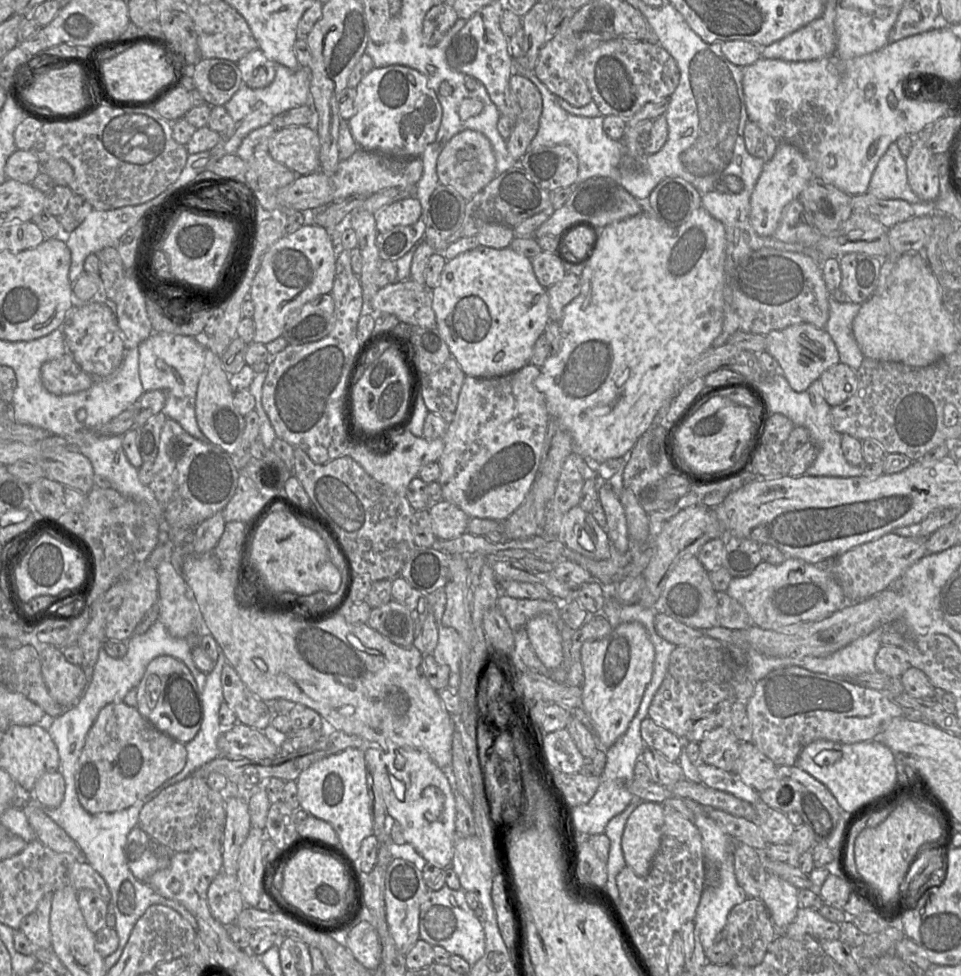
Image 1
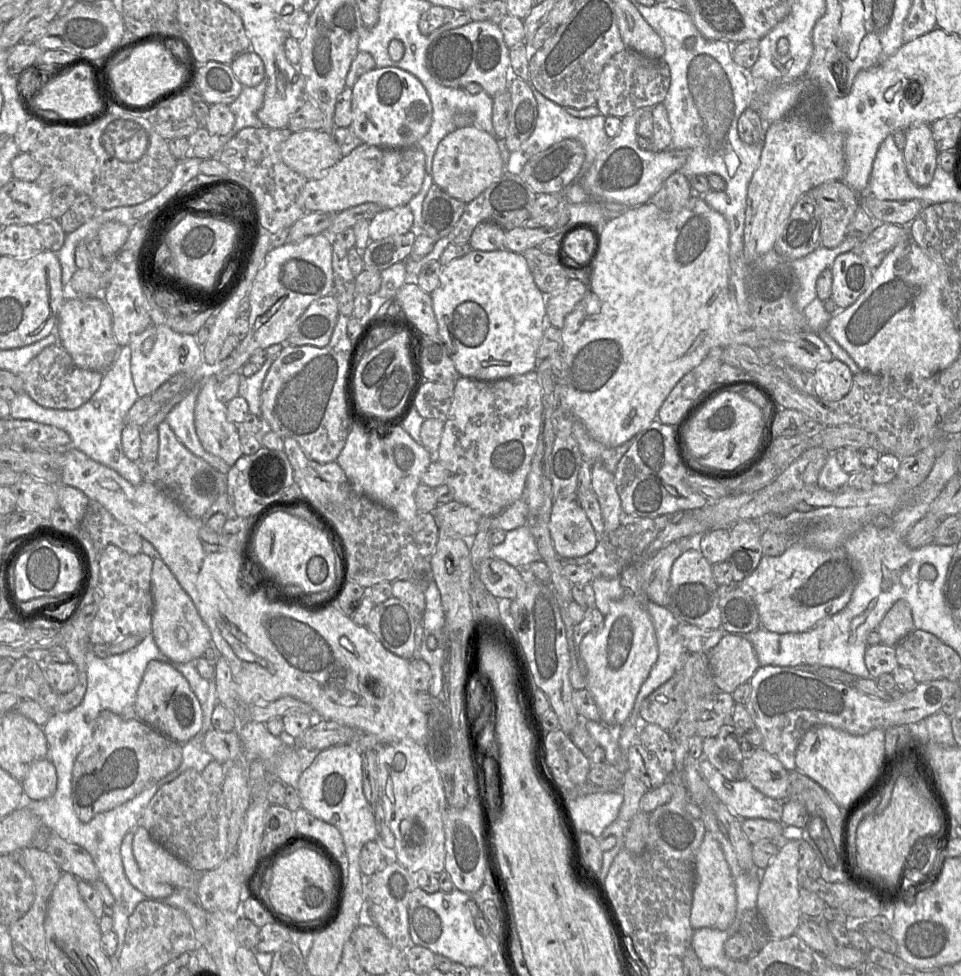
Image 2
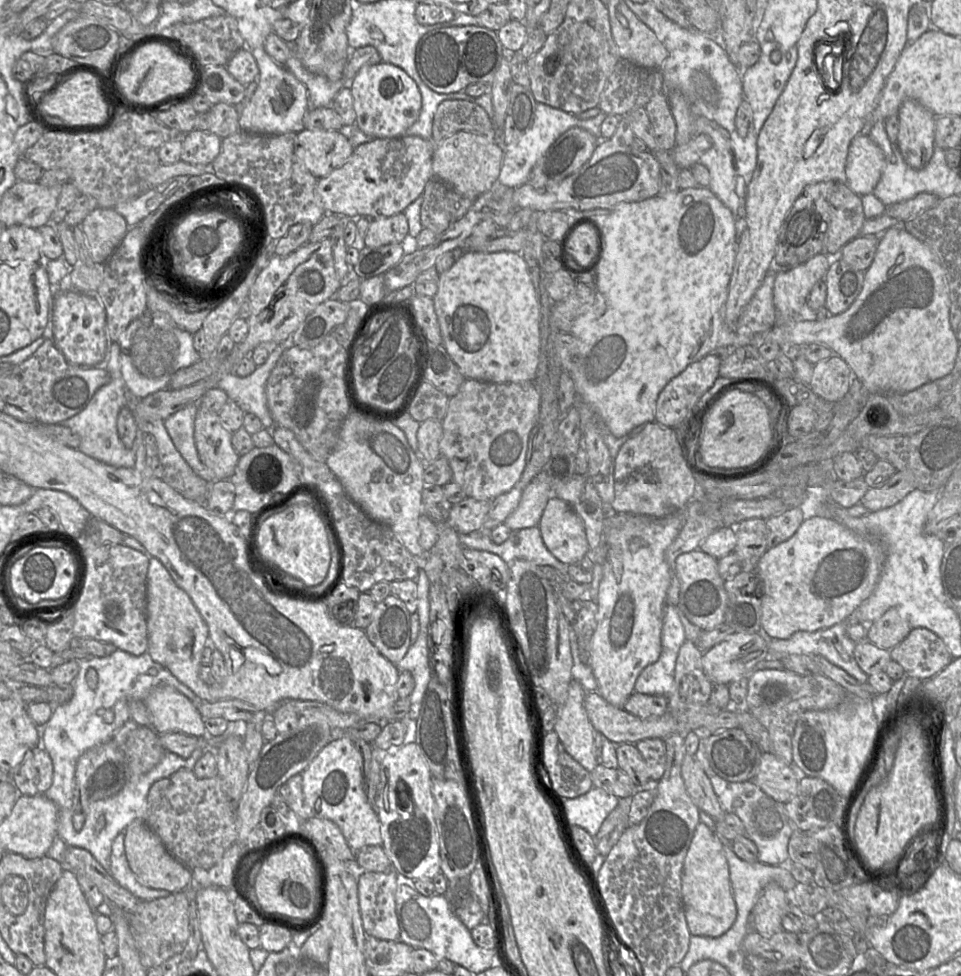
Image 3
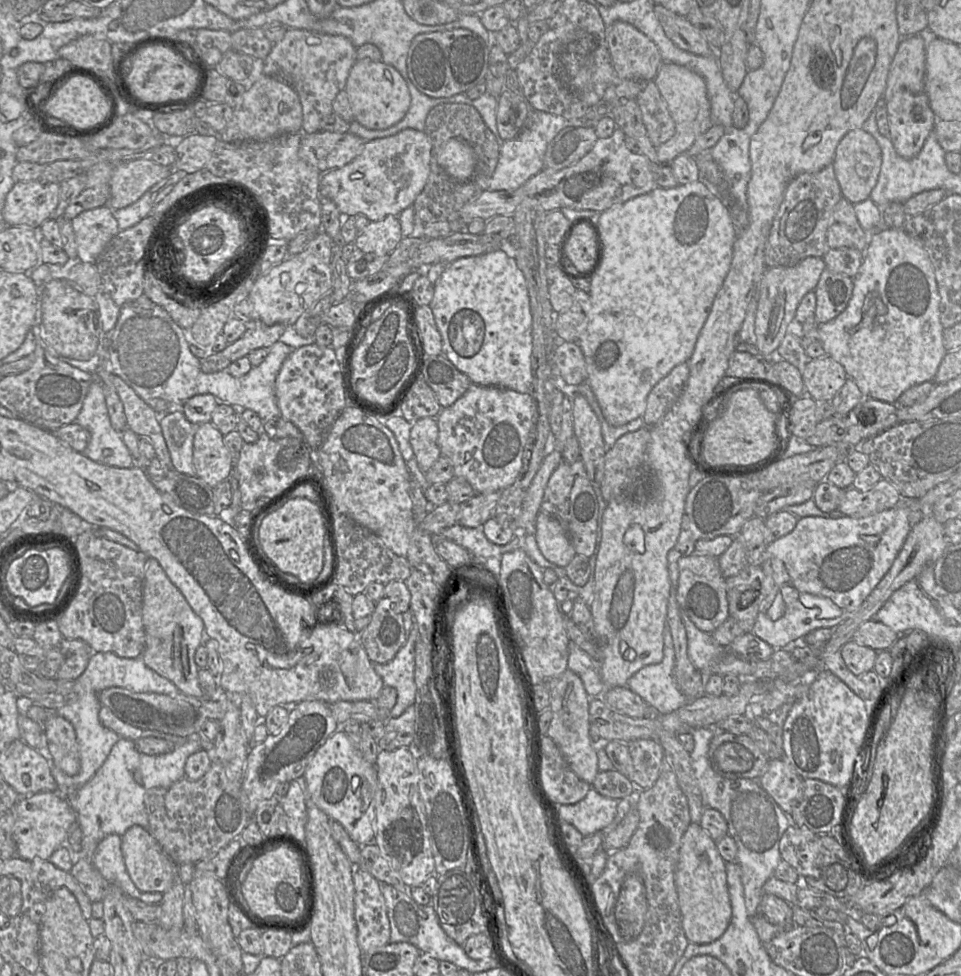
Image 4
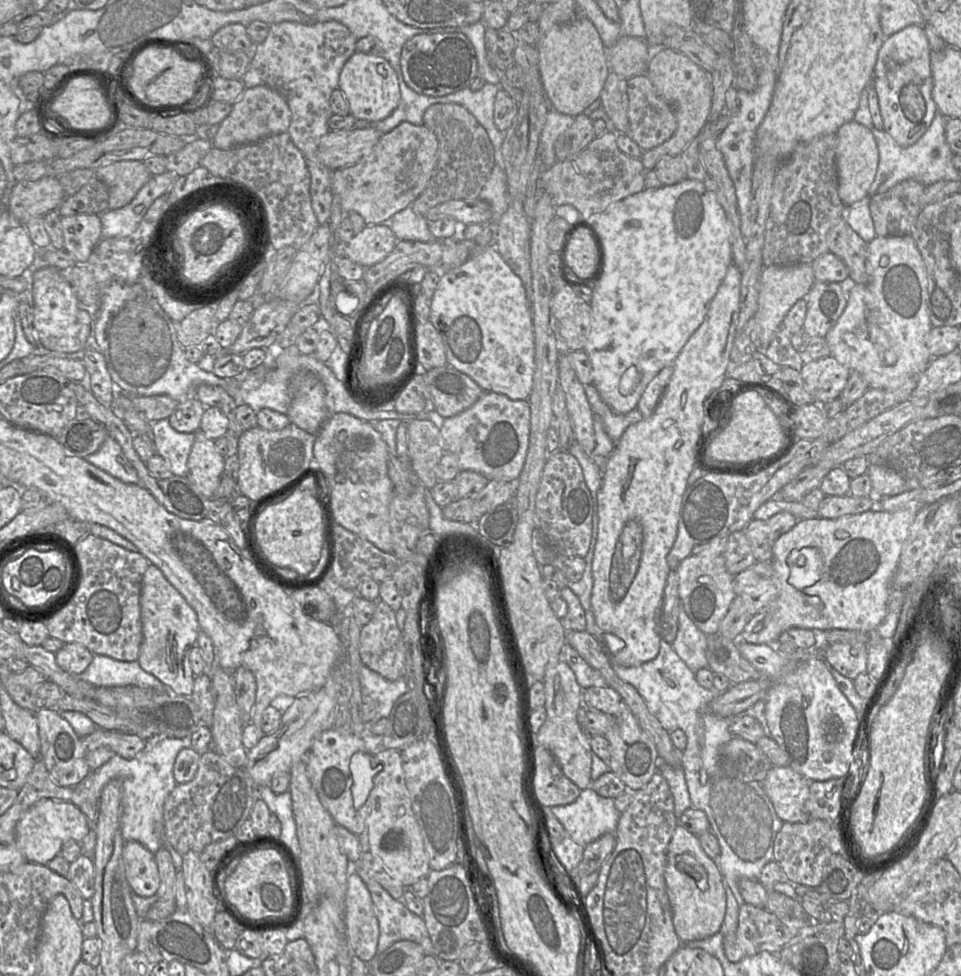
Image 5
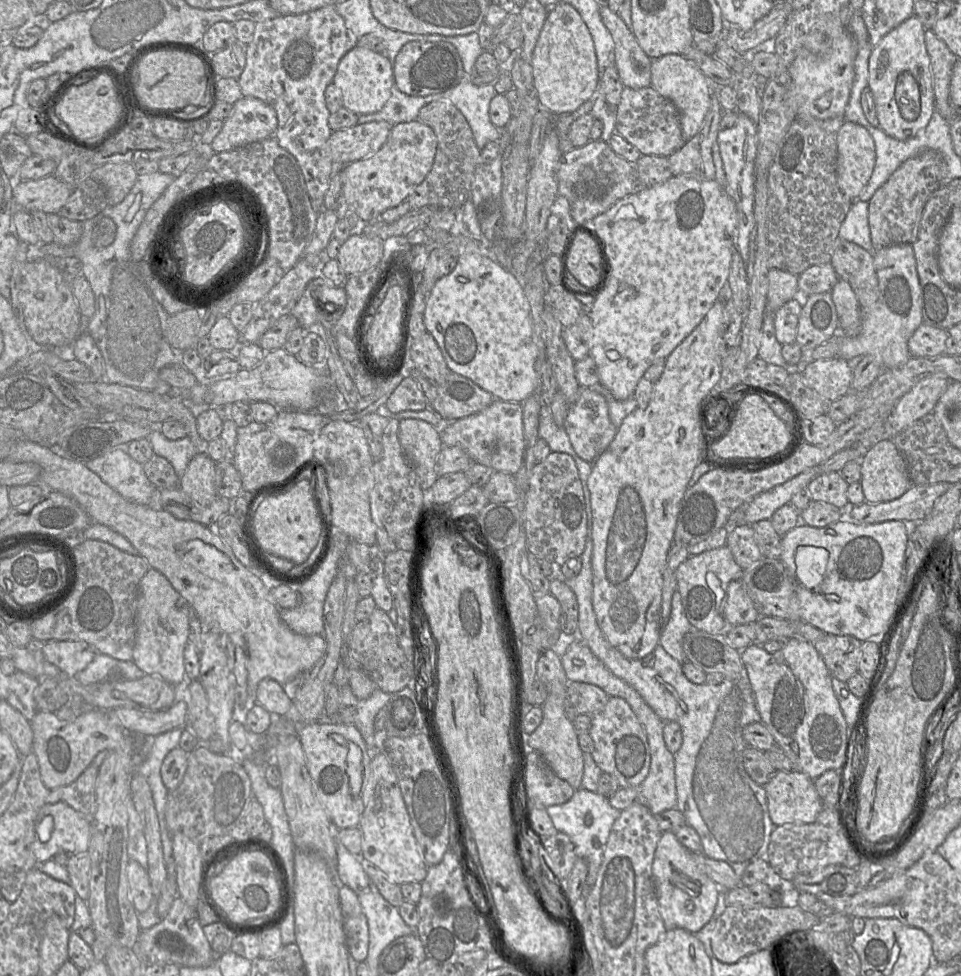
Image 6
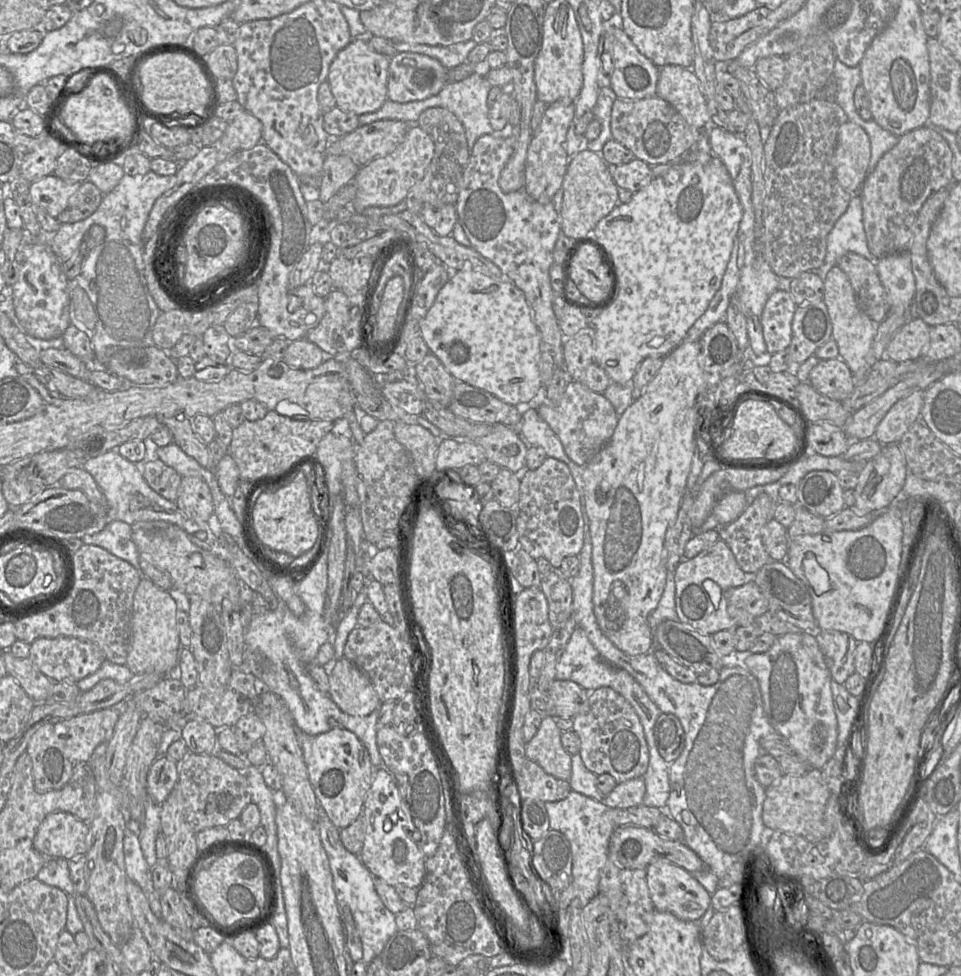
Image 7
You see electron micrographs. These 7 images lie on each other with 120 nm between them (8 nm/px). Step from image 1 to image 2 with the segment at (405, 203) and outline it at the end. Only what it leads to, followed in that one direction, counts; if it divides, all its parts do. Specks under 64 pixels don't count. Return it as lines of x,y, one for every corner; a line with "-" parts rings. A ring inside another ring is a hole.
408,205
384,208
370,220
369,237
371,241
377,241
412,229
413,214

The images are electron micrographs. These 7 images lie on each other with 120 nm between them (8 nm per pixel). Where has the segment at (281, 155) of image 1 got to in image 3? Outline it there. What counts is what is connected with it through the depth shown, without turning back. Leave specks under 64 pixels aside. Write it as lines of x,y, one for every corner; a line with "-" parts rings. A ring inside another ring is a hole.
304,129
297,133
294,154
316,178
323,178
341,167
354,148
339,131

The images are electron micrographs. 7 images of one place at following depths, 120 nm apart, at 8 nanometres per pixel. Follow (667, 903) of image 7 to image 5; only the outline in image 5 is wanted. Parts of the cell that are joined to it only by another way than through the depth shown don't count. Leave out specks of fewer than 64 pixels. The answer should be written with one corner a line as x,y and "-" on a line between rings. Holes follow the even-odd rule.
678,825
667,848
665,884
675,932
682,943
716,934
724,920
726,895
723,876
715,862
703,851
698,836

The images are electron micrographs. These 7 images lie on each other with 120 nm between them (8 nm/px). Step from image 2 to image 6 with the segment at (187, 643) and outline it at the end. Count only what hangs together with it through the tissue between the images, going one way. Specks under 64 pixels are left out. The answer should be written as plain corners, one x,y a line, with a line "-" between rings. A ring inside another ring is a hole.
150,567
139,583
136,604
136,638
132,661
146,675
159,676
173,686
186,678
184,650
189,641
189,621
192,609
174,589
169,580

